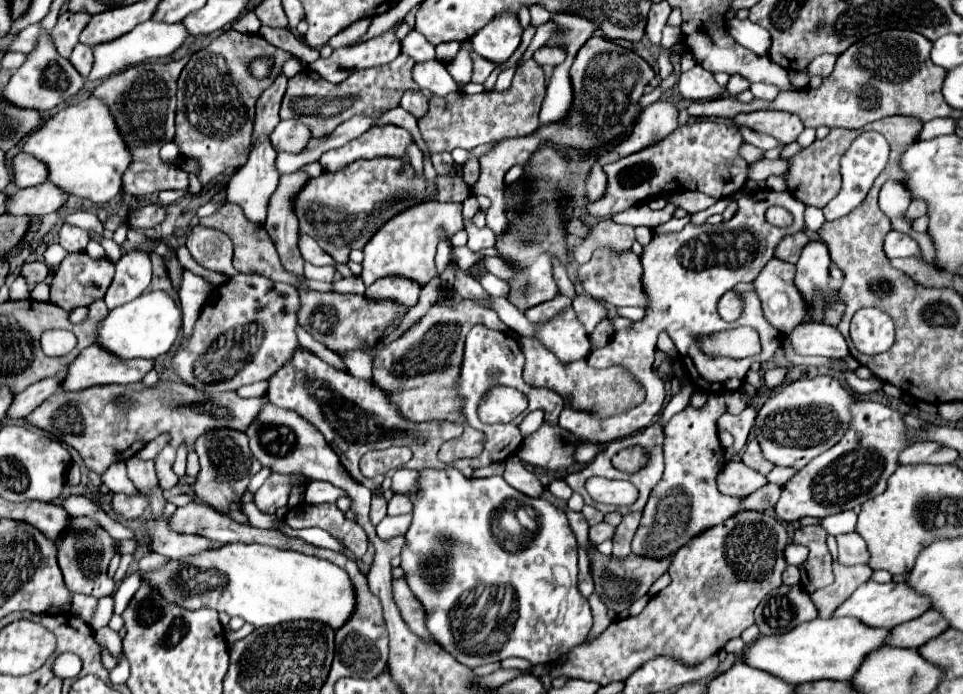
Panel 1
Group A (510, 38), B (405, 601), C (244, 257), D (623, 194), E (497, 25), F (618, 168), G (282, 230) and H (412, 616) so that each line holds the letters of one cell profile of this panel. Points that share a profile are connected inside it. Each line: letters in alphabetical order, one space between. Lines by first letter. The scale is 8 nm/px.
A E
B H
C
D F
G

